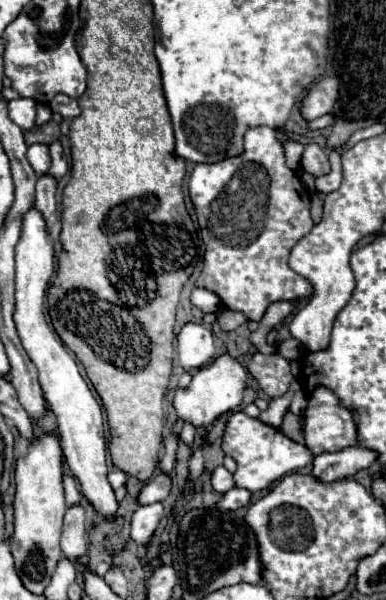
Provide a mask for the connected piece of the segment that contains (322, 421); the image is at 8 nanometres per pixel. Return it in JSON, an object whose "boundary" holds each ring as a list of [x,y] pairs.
{"boundary":[[[318,387],[310,399],[308,399],[308,407],[304,411],[304,439],[306,439],[306,447],[314,453],[334,453],[340,449],[346,449],[350,445],[356,445],[356,423],[350,411],[342,409],[338,403],[338,397],[324,387]]]}

